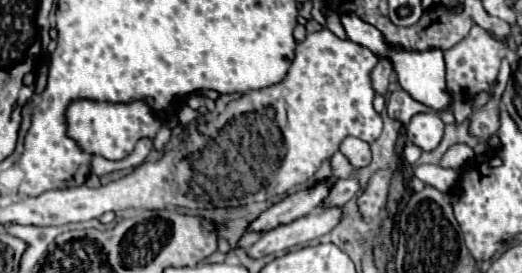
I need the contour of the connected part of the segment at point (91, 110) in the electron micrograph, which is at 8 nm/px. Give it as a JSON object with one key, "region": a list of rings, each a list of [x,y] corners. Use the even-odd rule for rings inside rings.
{"region":[[[71,101],[69,109],[65,111],[65,119],[67,133],[73,137],[73,141],[77,141],[81,151],[101,155],[109,161],[125,159],[139,139],[155,139],[157,131],[161,129],[159,117],[149,113],[149,105],[145,105],[145,101],[131,101],[129,105],[113,105],[107,101]]]}

